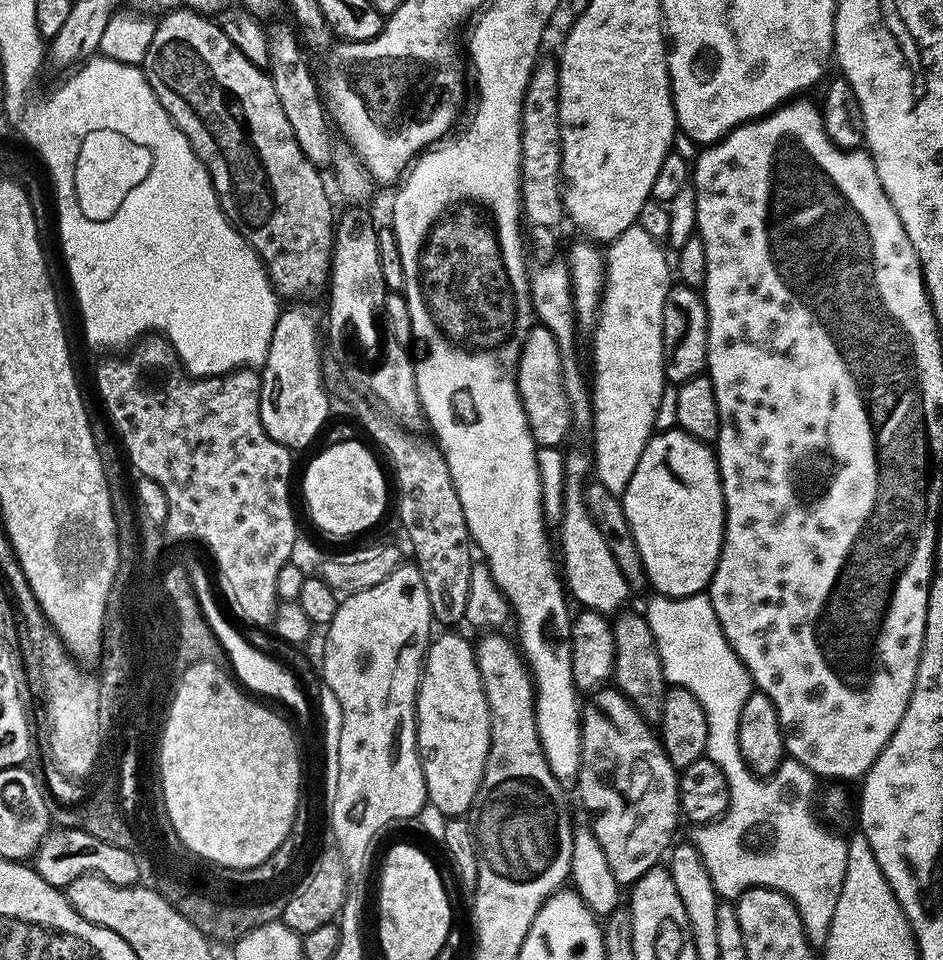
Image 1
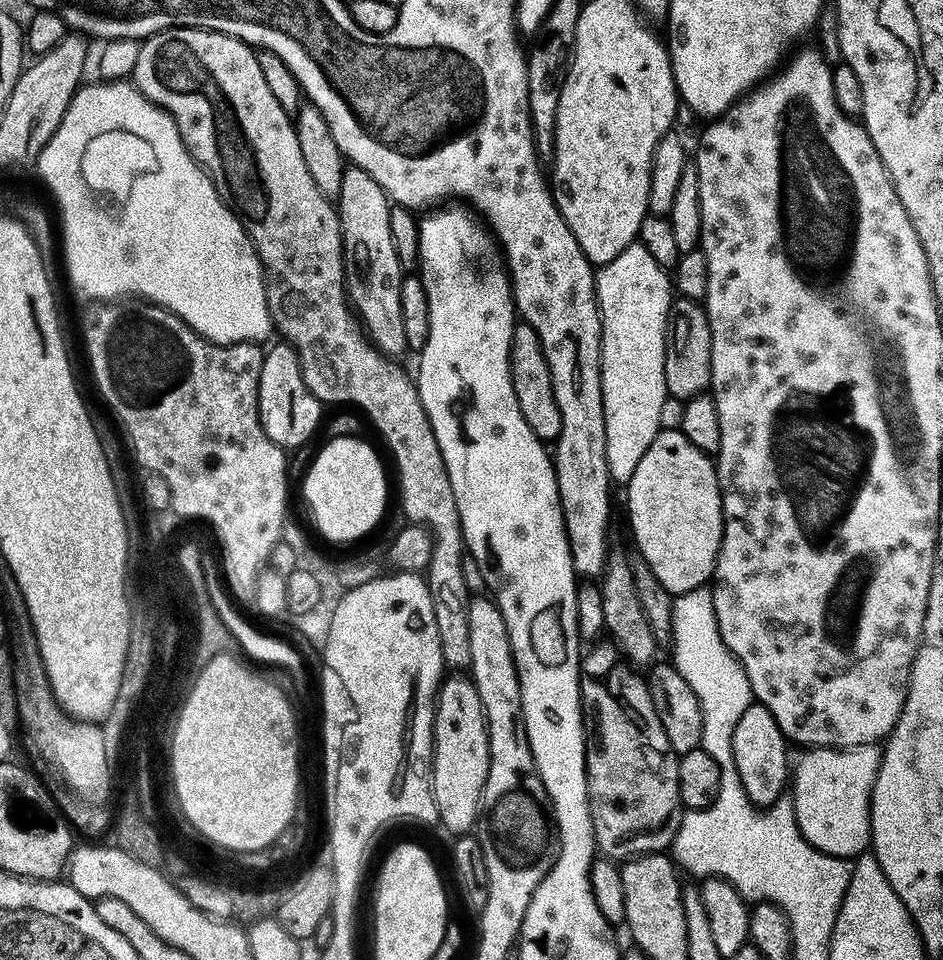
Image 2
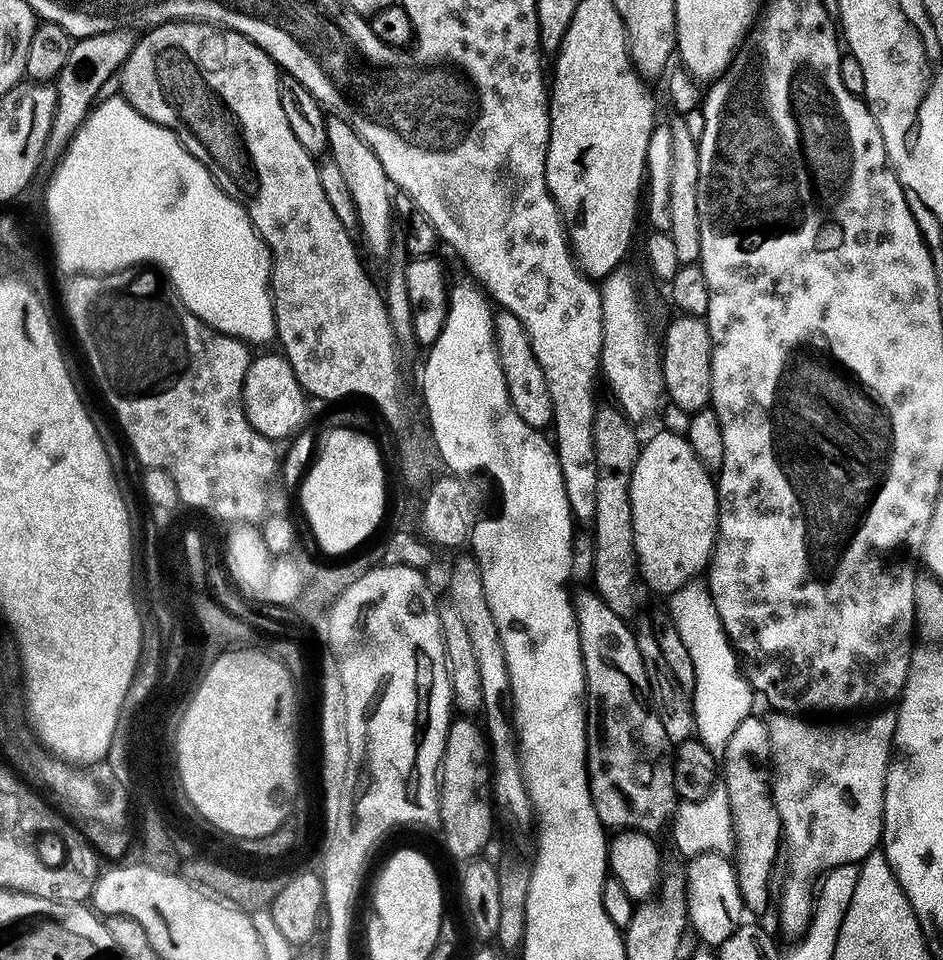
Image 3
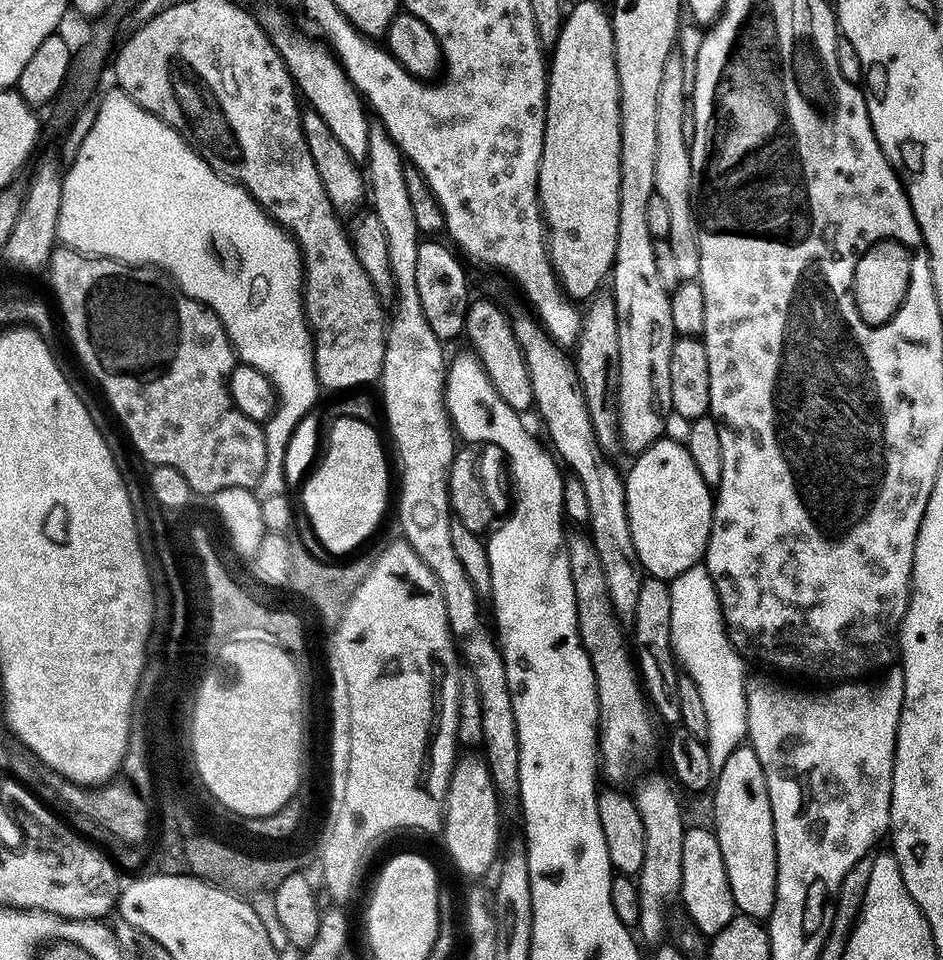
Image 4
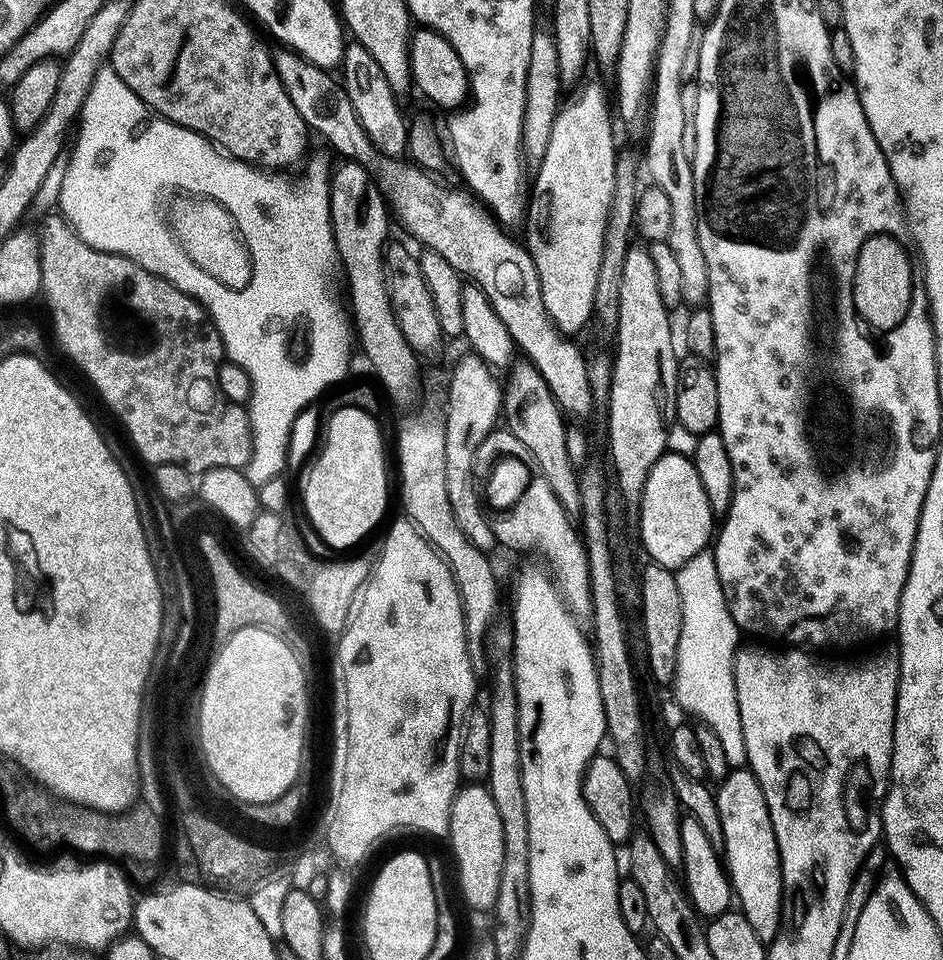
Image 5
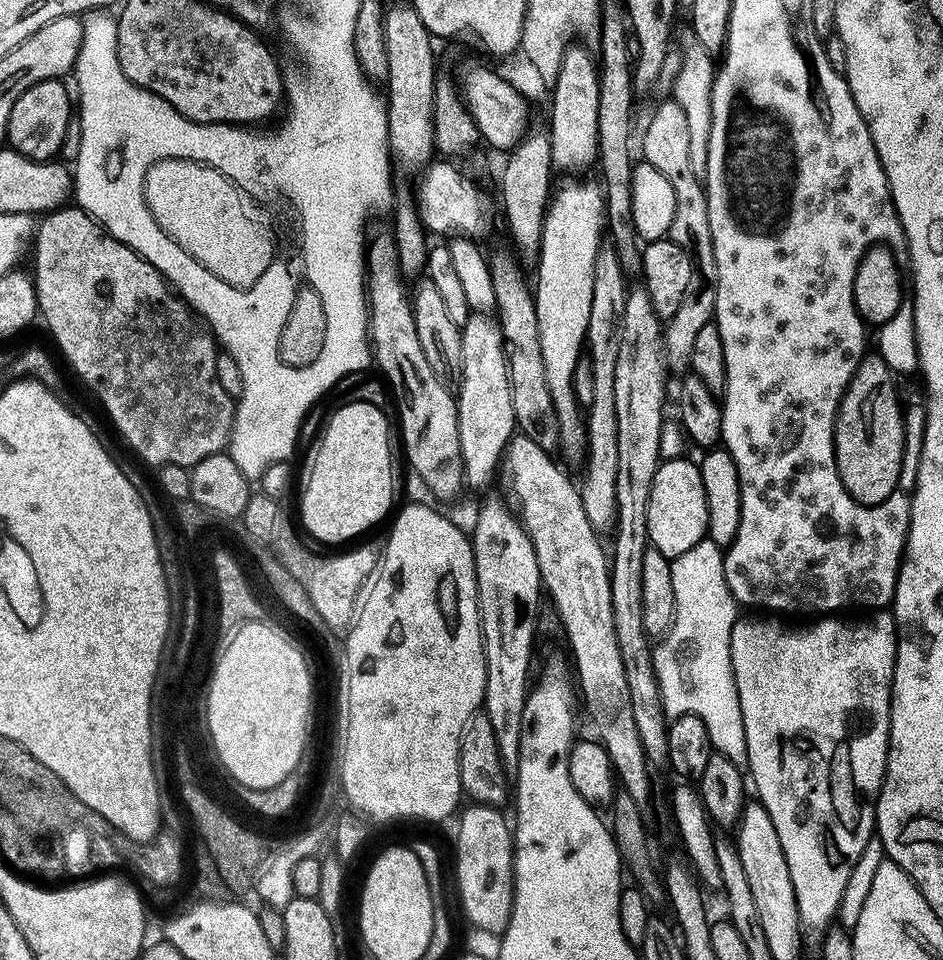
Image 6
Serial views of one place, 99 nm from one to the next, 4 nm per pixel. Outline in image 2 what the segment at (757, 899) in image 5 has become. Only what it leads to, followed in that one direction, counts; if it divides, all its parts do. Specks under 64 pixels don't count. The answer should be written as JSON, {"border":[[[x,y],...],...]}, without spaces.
{"border":[[[753,702],[746,714],[738,718],[738,726],[734,726],[732,749],[734,750],[734,766],[738,770],[738,778],[751,798],[752,803],[758,808],[769,808],[776,800],[785,795],[790,784],[790,756],[786,737],[774,722],[774,714],[766,710],[766,706]]]}

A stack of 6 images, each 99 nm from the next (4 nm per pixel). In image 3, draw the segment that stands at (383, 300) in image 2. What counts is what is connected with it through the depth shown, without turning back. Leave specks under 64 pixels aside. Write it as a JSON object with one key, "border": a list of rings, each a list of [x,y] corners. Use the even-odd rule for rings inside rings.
{"border":[[[332,118],[327,121],[327,126],[326,152],[327,155],[332,155],[329,156],[330,162],[338,166],[338,171],[342,174],[347,189],[350,190],[350,197],[353,198],[359,224],[358,236],[362,241],[363,251],[365,253],[368,251],[372,256],[384,256],[392,248],[392,218],[394,219],[394,194],[392,194],[393,189],[390,187],[386,170],[382,170],[382,162],[378,162],[372,148],[347,122]],[[362,239],[364,239],[364,244]]]}

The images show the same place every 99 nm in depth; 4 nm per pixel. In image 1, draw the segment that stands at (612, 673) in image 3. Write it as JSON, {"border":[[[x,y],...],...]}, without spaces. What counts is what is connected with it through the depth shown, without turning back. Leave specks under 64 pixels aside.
{"border":[[[612,686],[605,687],[595,693],[594,699],[596,708],[585,707],[582,712],[578,767],[574,772],[576,788],[580,791],[585,810],[592,812],[590,827],[602,850],[606,850],[606,862],[610,862],[614,878],[621,886],[631,886],[651,868],[657,867],[663,861],[660,859],[663,856],[665,859],[666,853],[673,847],[672,835],[676,832],[676,823],[682,820],[678,769],[664,753],[664,746],[653,725],[619,690]]]}

